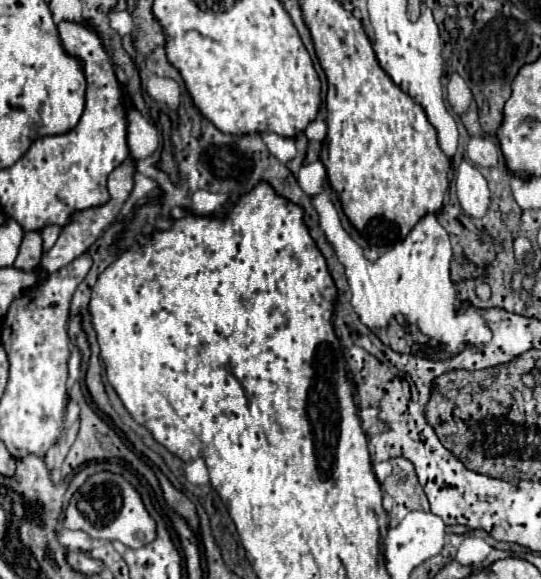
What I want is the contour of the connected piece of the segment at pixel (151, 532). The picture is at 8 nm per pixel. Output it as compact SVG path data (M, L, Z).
M114 472L92 474L70 500L65 511L64 528L84 530L88 536L98 540L118 540L128 548L142 548L156 540L156 522L148 514L136 488L122 476Z

